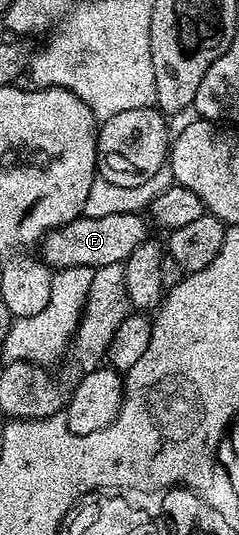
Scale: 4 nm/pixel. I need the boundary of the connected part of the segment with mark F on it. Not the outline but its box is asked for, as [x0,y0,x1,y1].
[39,212,150,270]

